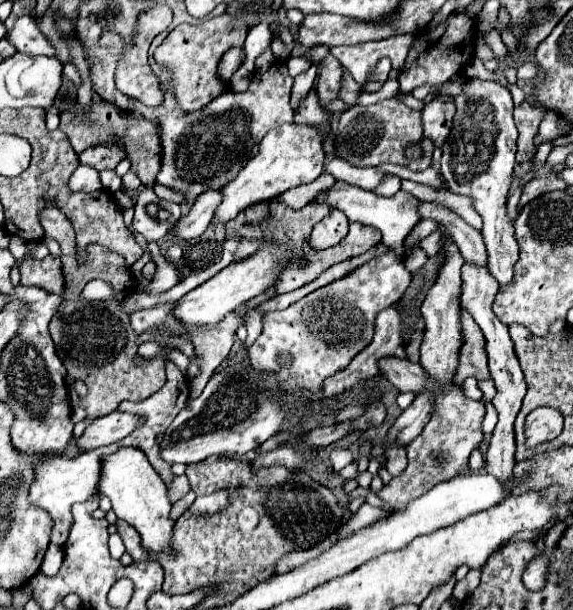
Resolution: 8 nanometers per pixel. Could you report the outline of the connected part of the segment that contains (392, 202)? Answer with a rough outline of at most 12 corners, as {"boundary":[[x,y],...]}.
{"boundary":[[336,182],[318,194],[348,220],[382,232],[400,258],[420,222],[418,200],[402,190],[382,198]]}

